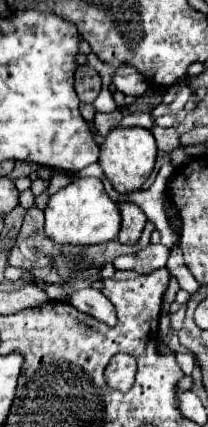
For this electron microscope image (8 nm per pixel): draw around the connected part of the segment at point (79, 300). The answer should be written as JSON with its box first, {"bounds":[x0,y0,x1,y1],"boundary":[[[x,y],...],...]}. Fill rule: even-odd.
{"bounds":[71,288,117,326],"boundary":[[[95,288],[77,290],[77,292],[71,296],[71,304],[73,304],[79,312],[93,316],[93,318],[105,322],[107,326],[115,326],[115,322],[117,322],[115,306],[109,302],[109,298],[105,298],[105,294],[103,294],[101,290],[95,290]]]}

